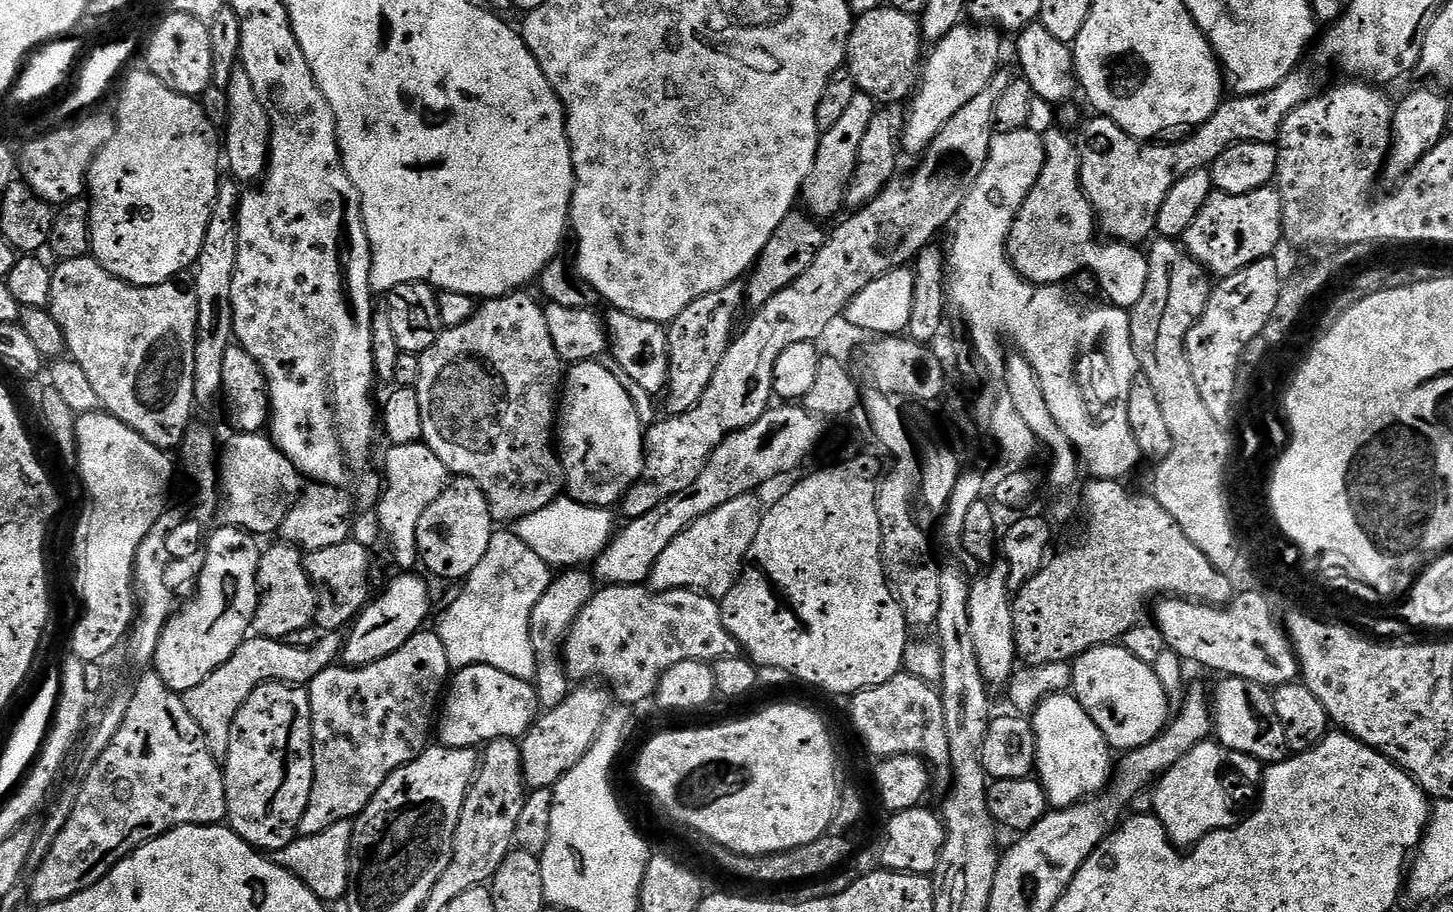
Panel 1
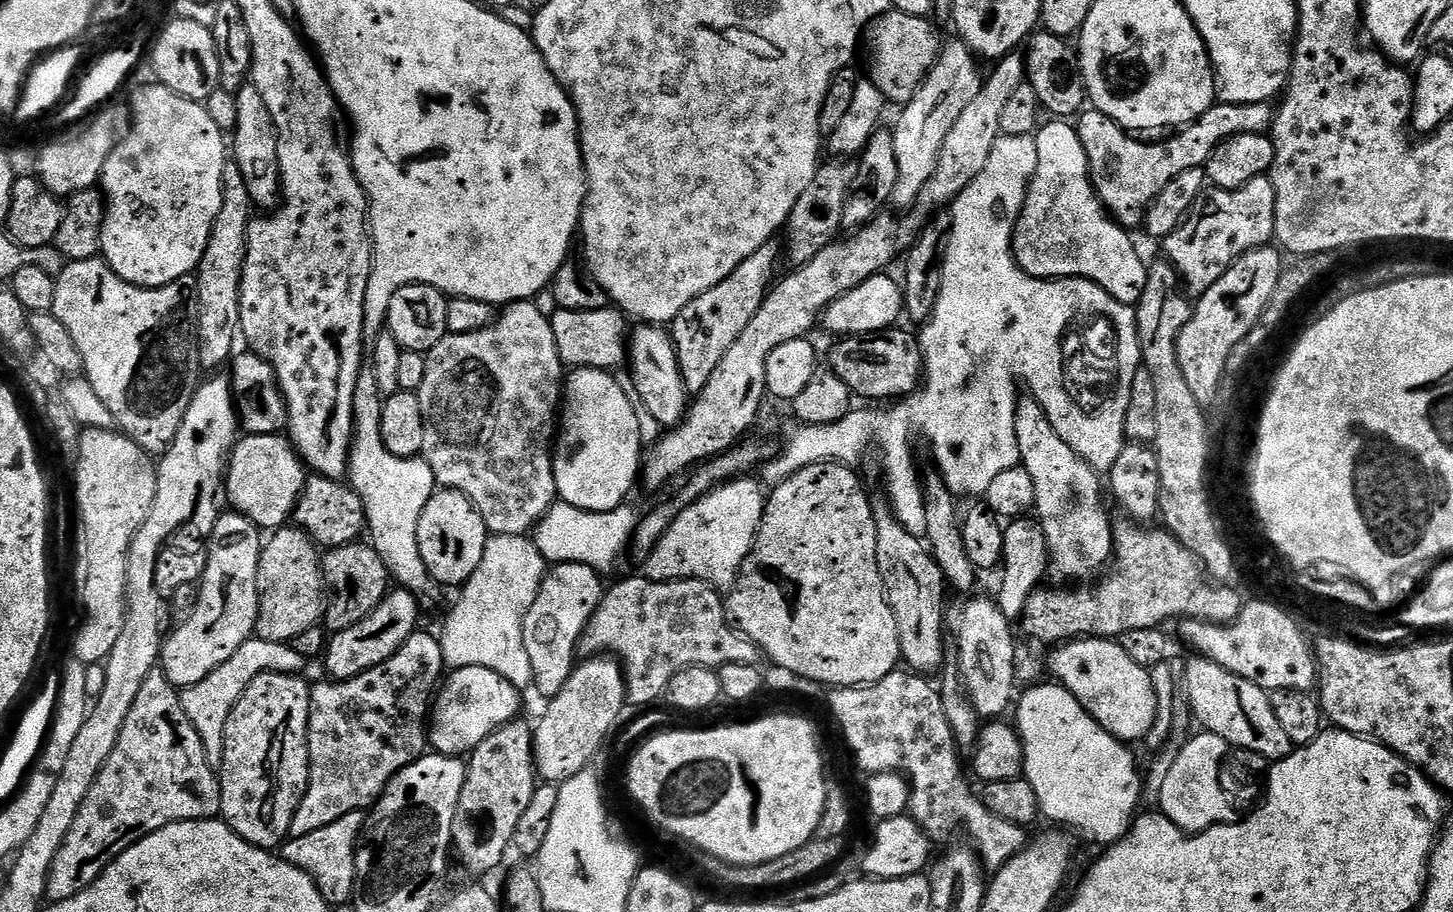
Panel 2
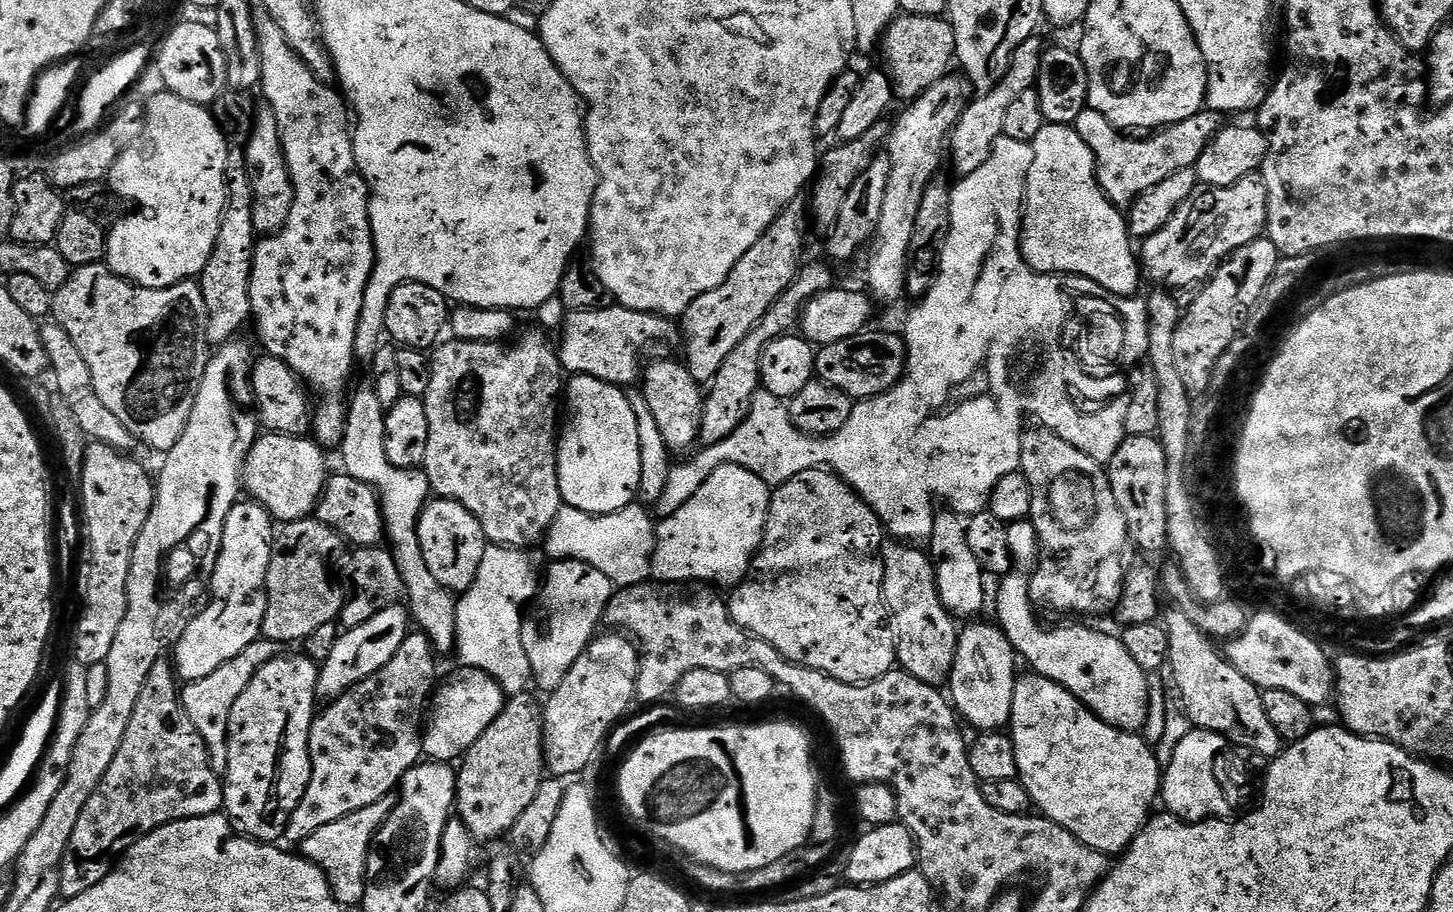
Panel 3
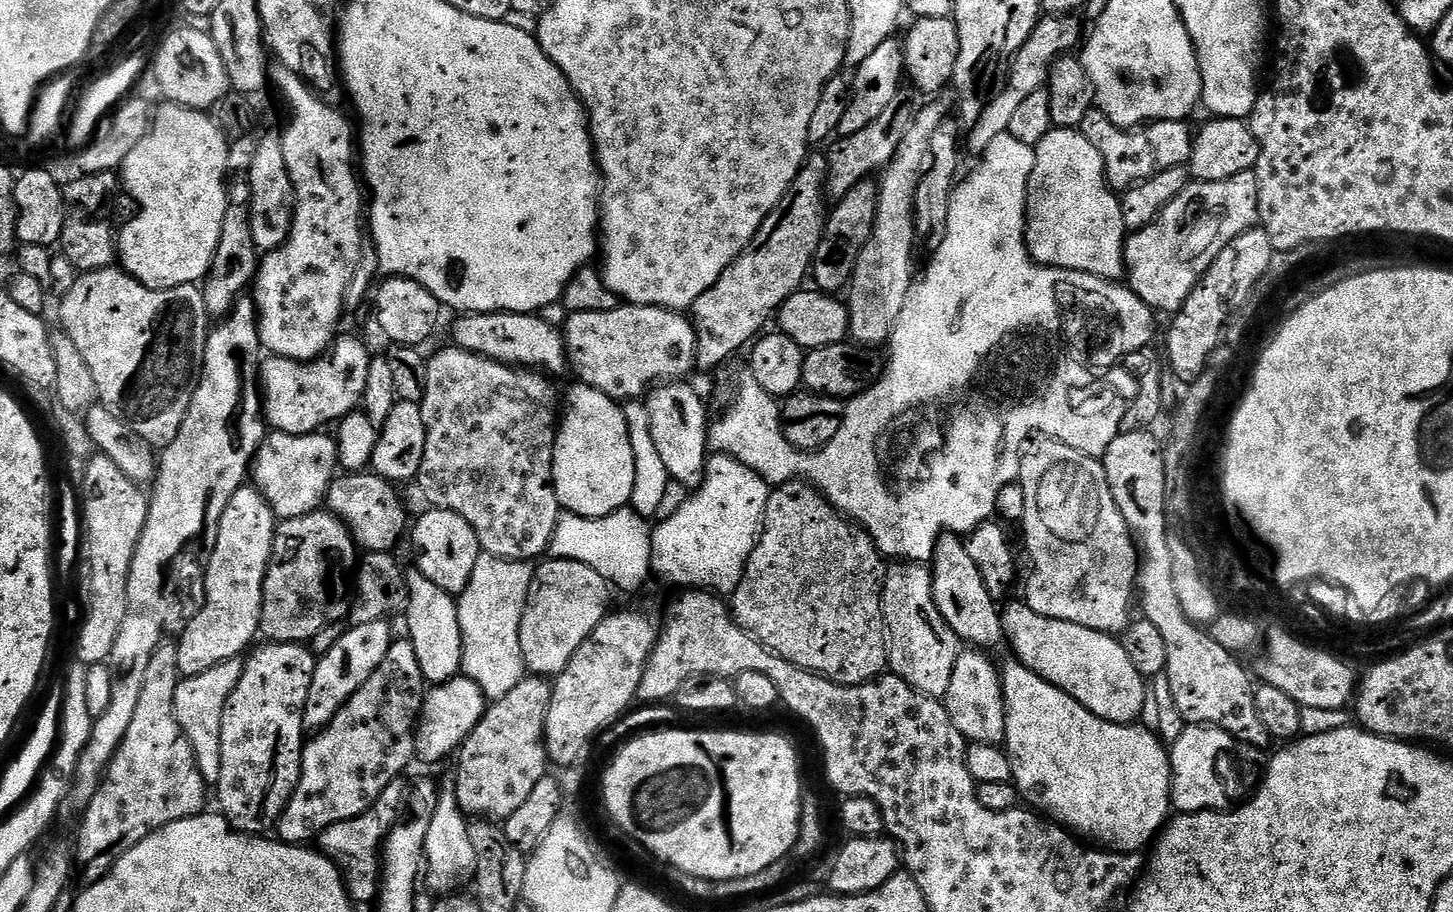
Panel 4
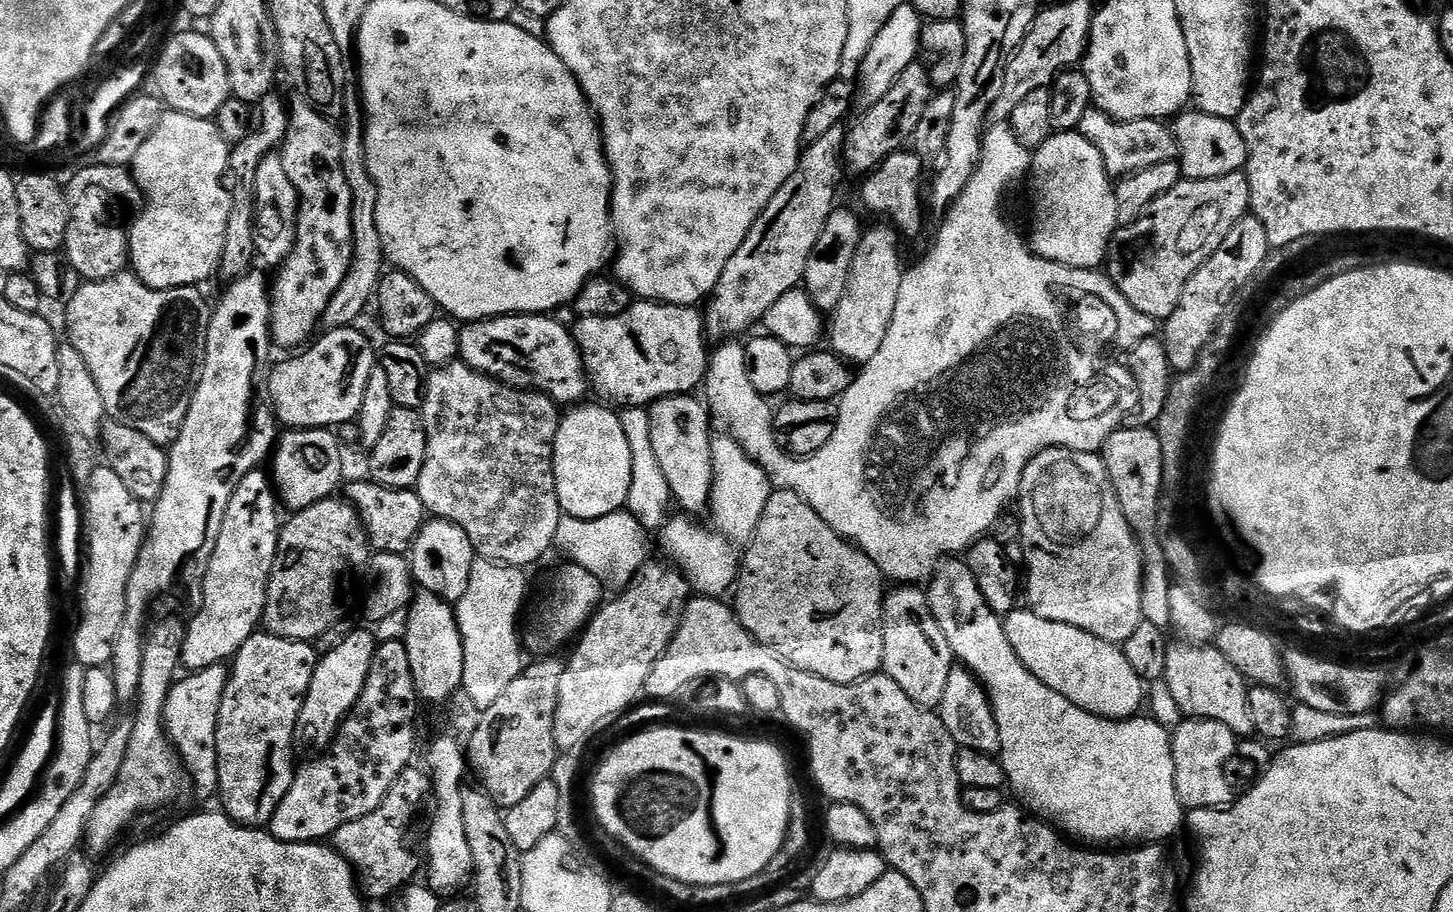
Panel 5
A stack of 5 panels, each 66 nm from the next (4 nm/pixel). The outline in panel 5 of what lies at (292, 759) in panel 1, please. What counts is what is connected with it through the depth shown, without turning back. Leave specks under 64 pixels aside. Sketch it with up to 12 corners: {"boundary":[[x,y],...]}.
{"boundary":[[257,630],[216,737],[224,815],[271,825],[298,767],[309,641]]}

